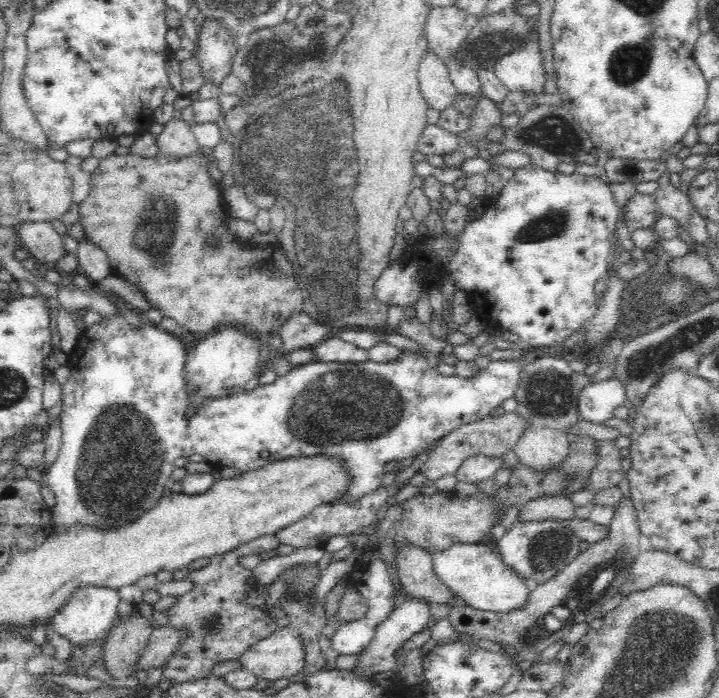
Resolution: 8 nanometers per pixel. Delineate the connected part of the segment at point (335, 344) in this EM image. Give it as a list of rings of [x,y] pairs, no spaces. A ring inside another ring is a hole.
[[[340,337],[322,340],[312,347],[313,360],[322,362],[364,362],[368,359],[368,351],[353,343],[343,341]]]

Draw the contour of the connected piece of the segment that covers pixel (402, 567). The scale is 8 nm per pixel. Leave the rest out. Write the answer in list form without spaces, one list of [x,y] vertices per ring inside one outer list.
[[[395,542],[395,545],[398,547],[395,552],[397,573],[403,590],[410,597],[424,599],[430,606],[449,602],[458,606],[450,589],[436,577],[430,551],[411,543],[410,546],[402,546]]]

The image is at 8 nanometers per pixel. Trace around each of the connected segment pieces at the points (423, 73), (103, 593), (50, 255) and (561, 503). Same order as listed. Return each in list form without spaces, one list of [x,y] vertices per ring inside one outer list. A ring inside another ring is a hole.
[[[430,48],[419,63],[418,80],[422,96],[434,110],[448,108],[458,95],[447,68]]]
[[[90,585],[78,587],[54,614],[51,622],[54,630],[70,640],[72,646],[84,648],[90,643],[104,644],[108,634],[114,628],[117,616],[117,606],[120,602],[120,595],[116,589]]]
[[[27,222],[16,226],[14,234],[17,237],[19,246],[26,248],[28,254],[38,262],[54,262],[65,254],[62,244],[62,235],[53,227],[51,222]]]
[[[564,495],[538,497],[519,506],[518,520],[520,522],[542,522],[543,520],[567,522],[576,516],[575,507],[570,498]]]

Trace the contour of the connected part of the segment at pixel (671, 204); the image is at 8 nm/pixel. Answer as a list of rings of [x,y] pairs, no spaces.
[[[668,170],[664,171],[657,180],[659,188],[654,194],[657,201],[658,212],[661,215],[674,218],[679,228],[686,229],[690,216],[692,216],[693,204],[686,197],[684,191],[677,188],[674,175]]]

